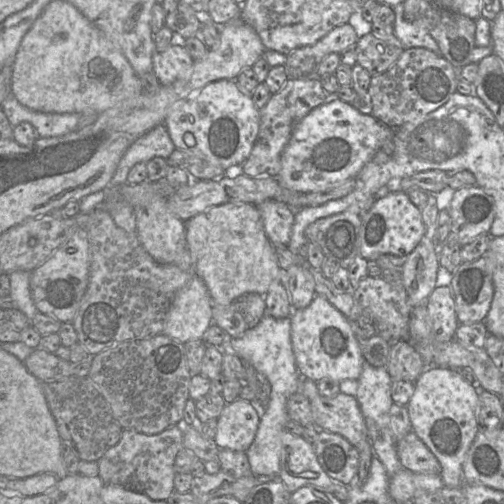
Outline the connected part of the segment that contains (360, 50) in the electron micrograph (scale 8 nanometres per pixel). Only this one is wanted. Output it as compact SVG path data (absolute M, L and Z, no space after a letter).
M372 32L358 39L355 50L357 64L366 69L371 76L386 72L404 51L395 35L380 38Z

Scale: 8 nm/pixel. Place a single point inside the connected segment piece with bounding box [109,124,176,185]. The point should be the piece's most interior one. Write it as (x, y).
(155, 143)

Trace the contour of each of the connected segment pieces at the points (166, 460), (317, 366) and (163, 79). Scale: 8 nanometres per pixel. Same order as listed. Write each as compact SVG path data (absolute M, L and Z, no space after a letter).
M183 425L169 427L154 435L123 429L118 444L107 448L101 459L97 461L98 476L107 484L142 493L155 501L165 501L175 490L174 462L177 454L184 449L183 436Z
M315 295L307 307L291 311L290 319L292 349L302 377L316 382L321 379L338 382L359 379L365 359L350 321L323 295Z
M170 44L165 50L155 50L153 72L161 85L172 85L177 81L188 81L192 75L194 60L184 45Z

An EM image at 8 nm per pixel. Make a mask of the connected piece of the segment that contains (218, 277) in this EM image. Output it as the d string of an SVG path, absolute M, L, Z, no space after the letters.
M245 202L215 205L184 222L195 274L205 282L214 304L229 305L249 293L266 295L270 286L282 279L274 245L265 233L256 205Z

